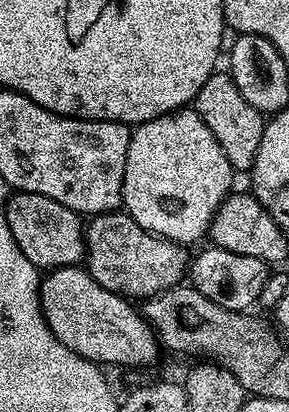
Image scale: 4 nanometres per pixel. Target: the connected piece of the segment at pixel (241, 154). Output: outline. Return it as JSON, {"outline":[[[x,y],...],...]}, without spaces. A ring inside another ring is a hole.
{"outline":[[[216,70],[211,73],[205,86],[195,95],[193,111],[213,130],[213,138],[217,138],[217,146],[225,158],[229,158],[229,166],[232,170],[250,172],[253,162],[257,158],[257,146],[261,146],[261,134],[265,123],[264,113],[258,112],[249,102],[245,102],[241,90],[231,81],[226,71]]]}

